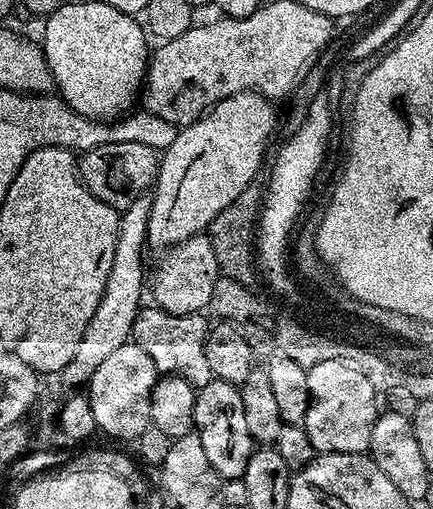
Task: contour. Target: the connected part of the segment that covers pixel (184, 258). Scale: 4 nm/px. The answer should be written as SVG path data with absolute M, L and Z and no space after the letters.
M207 234L192 235L186 242L167 248L161 255L164 256L156 272L150 275L150 295L156 298L153 299L155 306L179 315L203 312L209 306L215 283L221 277L218 257Z

